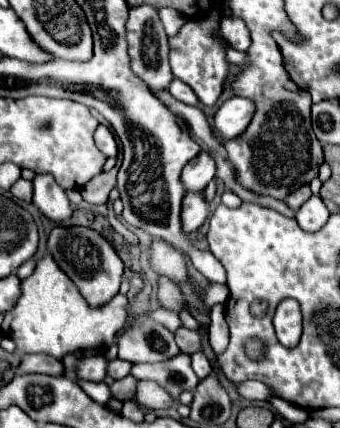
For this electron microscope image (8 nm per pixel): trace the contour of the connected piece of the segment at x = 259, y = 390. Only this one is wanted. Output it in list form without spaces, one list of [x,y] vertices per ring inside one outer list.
[[[246,380],[242,384],[236,384],[240,396],[248,398],[248,400],[268,400],[272,398],[272,390],[264,384],[264,382],[258,382],[258,380]]]

